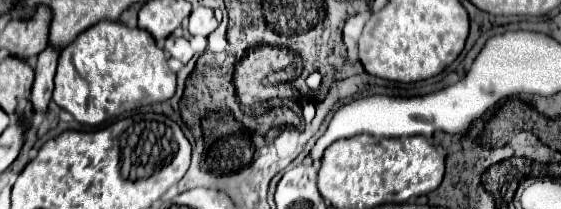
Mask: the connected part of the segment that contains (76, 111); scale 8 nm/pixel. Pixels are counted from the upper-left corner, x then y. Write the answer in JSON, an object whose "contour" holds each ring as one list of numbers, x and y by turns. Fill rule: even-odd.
{"contour":[[101,20,89,30,81,32,59,56,59,66,55,74,55,90,53,100,57,106,73,114,73,118,81,124,99,126,109,118,115,118,127,110,165,102,175,94,175,72,167,64,165,52,157,46,155,38,143,28,127,28,121,22]]}

